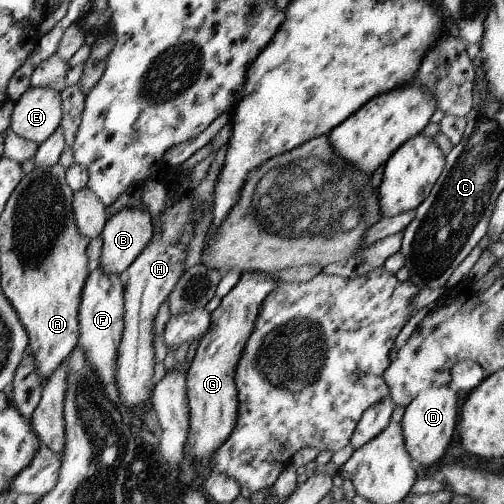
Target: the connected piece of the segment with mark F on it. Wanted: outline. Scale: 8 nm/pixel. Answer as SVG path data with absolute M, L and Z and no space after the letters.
M97 267L91 276L87 277L86 287L83 289L82 306L79 308L79 326L81 334L79 344L87 359L99 374L103 382L105 393L123 414L131 413L119 404L119 390L115 384L115 373L118 367L119 345L122 343L123 328L126 326L126 287L117 273L107 273Z

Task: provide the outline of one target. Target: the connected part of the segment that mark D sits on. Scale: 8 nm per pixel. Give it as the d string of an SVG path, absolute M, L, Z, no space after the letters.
M451 385L432 386L432 388L428 388L428 392L420 392L405 408L400 422L402 432L404 432L404 446L415 465L427 468L436 462L442 462L447 455L456 424L459 422L460 403L459 394Z

